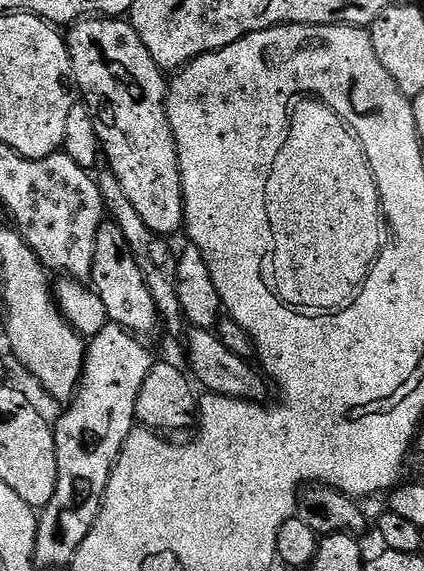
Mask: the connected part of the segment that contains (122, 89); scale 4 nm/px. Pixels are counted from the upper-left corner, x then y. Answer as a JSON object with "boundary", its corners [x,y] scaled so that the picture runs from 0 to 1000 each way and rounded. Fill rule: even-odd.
{"boundary":[[[200,30],[170,42],[160,54],[158,74],[172,116],[170,144],[189,172],[210,186],[255,298],[267,299],[281,324],[290,324],[290,338],[300,338],[309,359],[318,359],[318,368],[328,371],[328,380],[337,380],[347,401],[382,415],[401,415],[417,403],[425,406],[436,387],[436,340],[427,322],[417,249],[399,210],[392,126],[356,100],[311,39],[292,32]]]}

